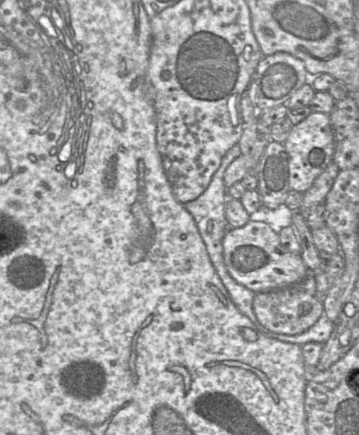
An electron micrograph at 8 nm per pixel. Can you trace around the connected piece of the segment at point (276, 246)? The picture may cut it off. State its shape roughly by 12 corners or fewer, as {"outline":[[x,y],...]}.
{"outline":[[265,222],[231,227],[229,274],[254,293],[300,282],[310,271]]}

